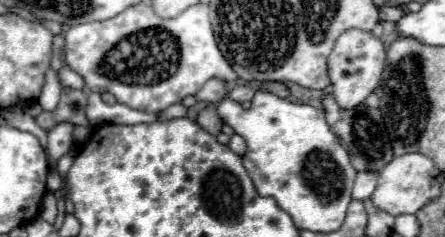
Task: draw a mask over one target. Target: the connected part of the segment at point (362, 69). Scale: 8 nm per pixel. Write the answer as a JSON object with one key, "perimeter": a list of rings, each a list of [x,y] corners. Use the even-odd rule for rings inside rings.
{"perimeter":[[[346,31],[338,39],[332,55],[328,57],[328,75],[332,81],[336,103],[342,109],[358,107],[376,89],[384,69],[384,61],[386,61],[386,47],[382,39],[366,31]]]}

